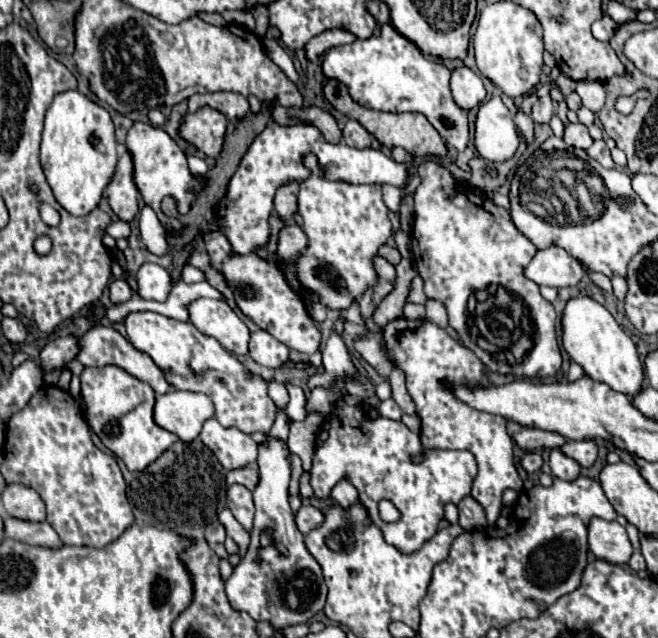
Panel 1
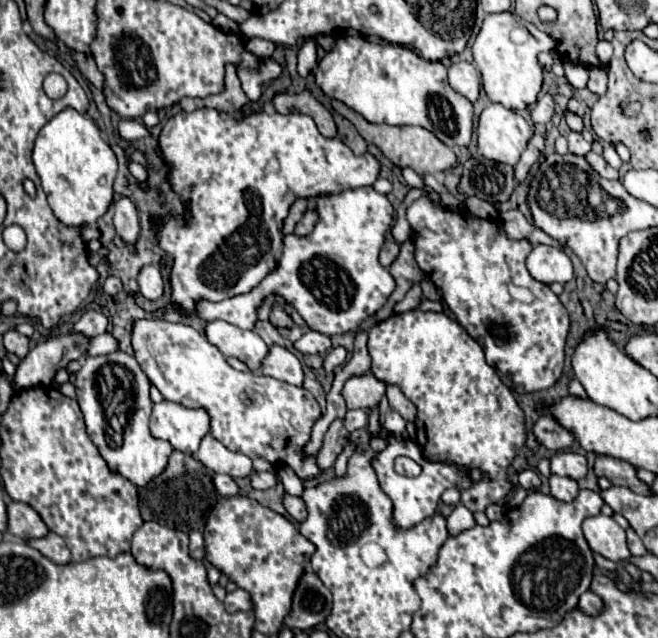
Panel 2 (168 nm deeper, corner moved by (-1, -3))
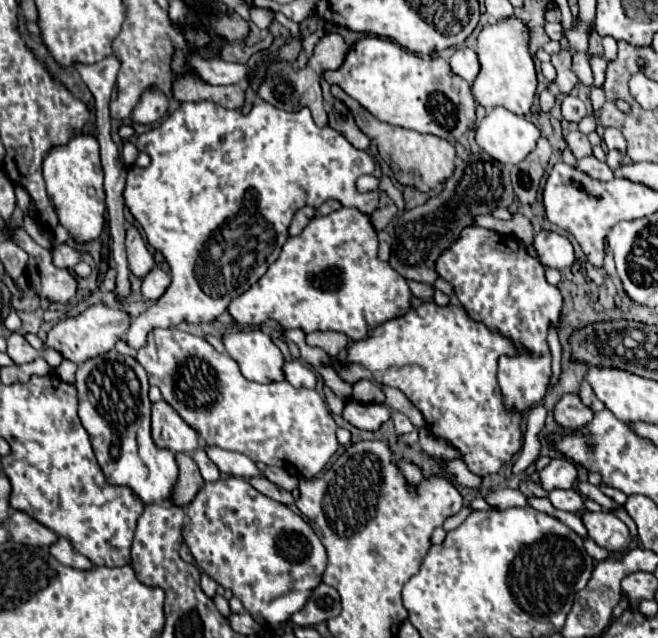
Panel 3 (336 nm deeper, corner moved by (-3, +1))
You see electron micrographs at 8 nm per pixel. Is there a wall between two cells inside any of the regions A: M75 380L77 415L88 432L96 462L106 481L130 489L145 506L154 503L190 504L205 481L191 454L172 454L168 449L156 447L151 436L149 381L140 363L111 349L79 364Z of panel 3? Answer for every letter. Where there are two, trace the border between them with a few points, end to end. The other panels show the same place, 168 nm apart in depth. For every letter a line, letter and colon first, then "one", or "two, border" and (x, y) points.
A: two, border (175, 454), (174, 460), (178, 475), (172, 488), (170, 502)

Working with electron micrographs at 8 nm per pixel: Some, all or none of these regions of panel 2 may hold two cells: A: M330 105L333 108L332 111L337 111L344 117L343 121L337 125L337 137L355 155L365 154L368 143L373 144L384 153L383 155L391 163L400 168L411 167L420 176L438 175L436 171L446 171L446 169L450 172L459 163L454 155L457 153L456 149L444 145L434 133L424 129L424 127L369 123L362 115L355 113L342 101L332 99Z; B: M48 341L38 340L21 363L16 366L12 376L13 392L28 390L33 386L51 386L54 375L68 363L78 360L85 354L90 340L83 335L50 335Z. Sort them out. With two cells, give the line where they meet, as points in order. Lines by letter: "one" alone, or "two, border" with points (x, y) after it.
A: two, border (344, 118), (355, 130), (367, 143)
B: one

